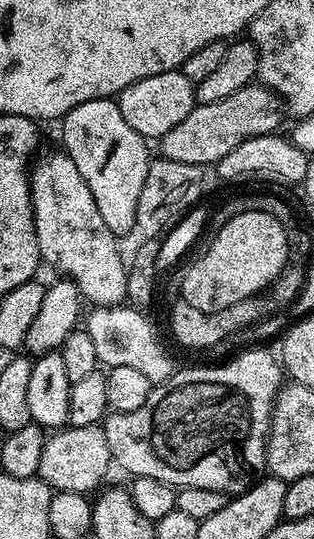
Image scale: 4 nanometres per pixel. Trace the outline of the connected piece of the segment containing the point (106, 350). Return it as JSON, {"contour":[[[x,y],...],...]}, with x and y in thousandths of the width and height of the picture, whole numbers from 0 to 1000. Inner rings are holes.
{"contour":[[[408,564],[382,568],[315,568],[287,573],[277,610],[303,638],[312,673],[325,681],[389,679],[392,683],[433,683],[468,705],[506,711],[525,709],[557,690],[557,677],[538,666],[532,651],[513,644],[500,620],[487,614],[481,599],[462,592],[465,584],[446,575],[427,575]]]}

